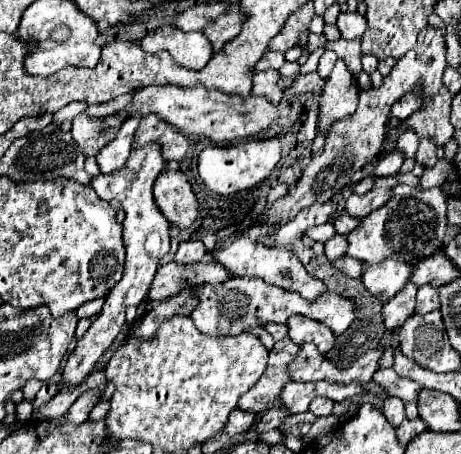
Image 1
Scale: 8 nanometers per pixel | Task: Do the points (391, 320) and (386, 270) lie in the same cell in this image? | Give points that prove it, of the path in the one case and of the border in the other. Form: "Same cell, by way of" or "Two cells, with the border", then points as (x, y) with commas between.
Two cells, with the border (392, 298), (400, 290), (403, 290), (404, 286), (409, 281)

